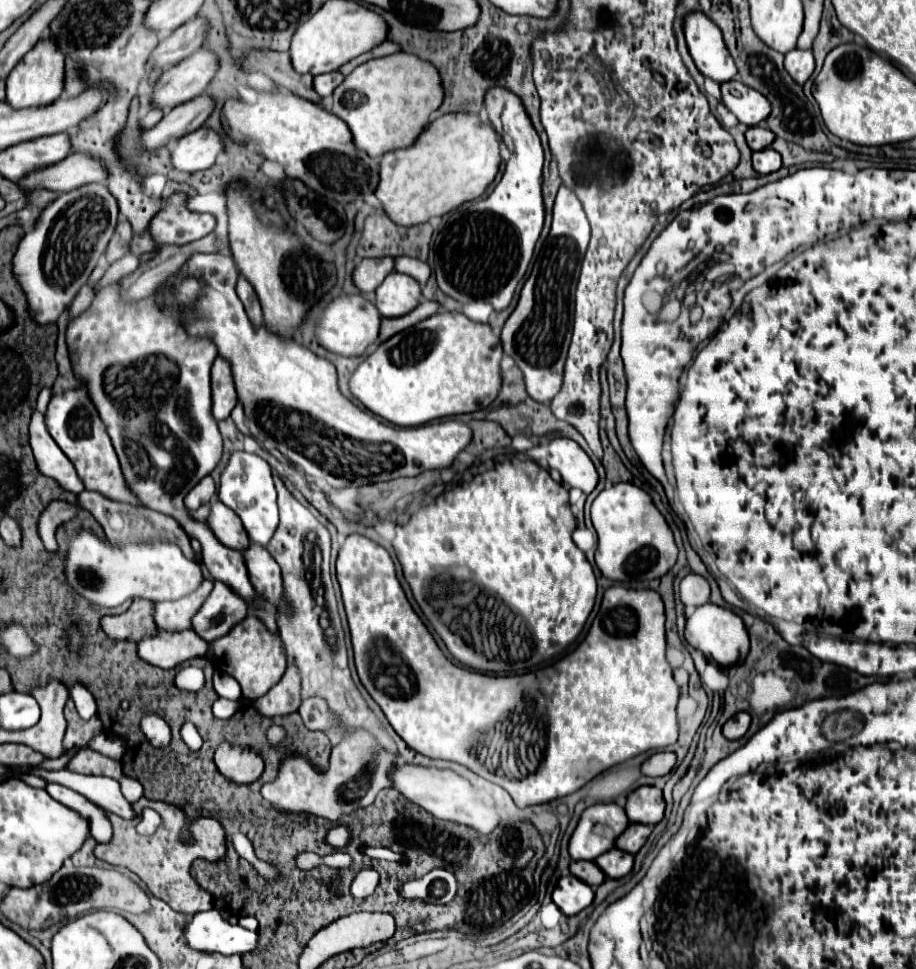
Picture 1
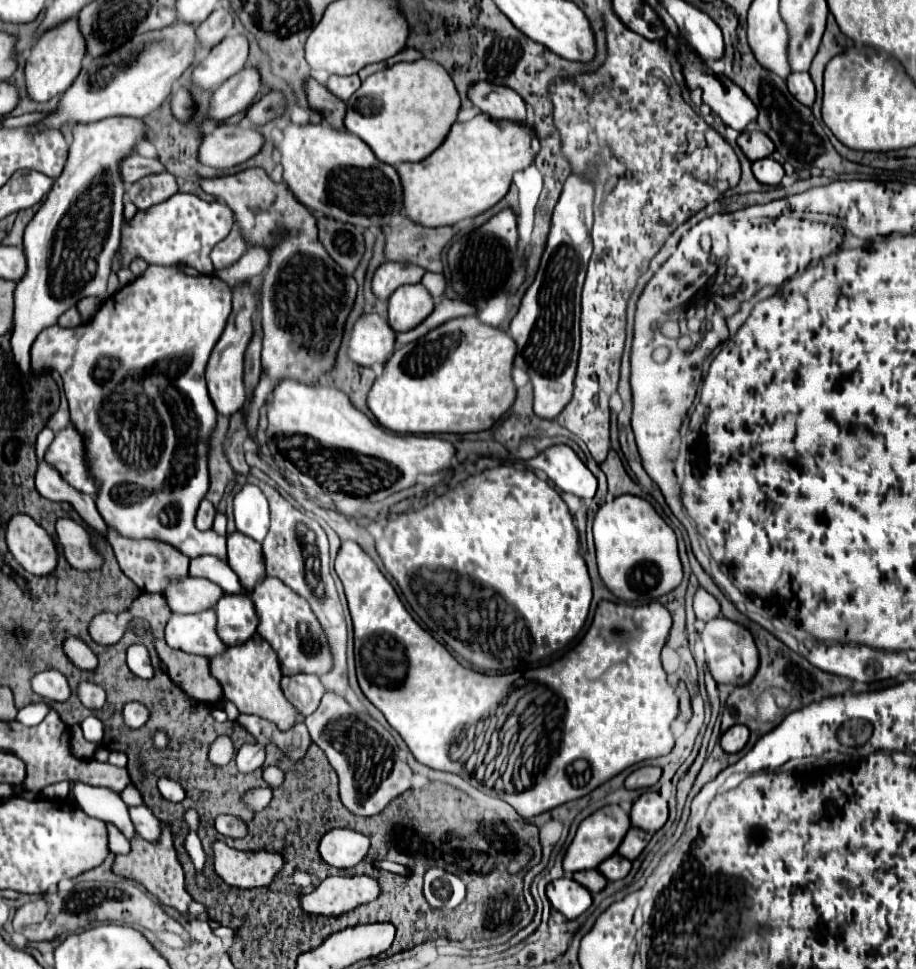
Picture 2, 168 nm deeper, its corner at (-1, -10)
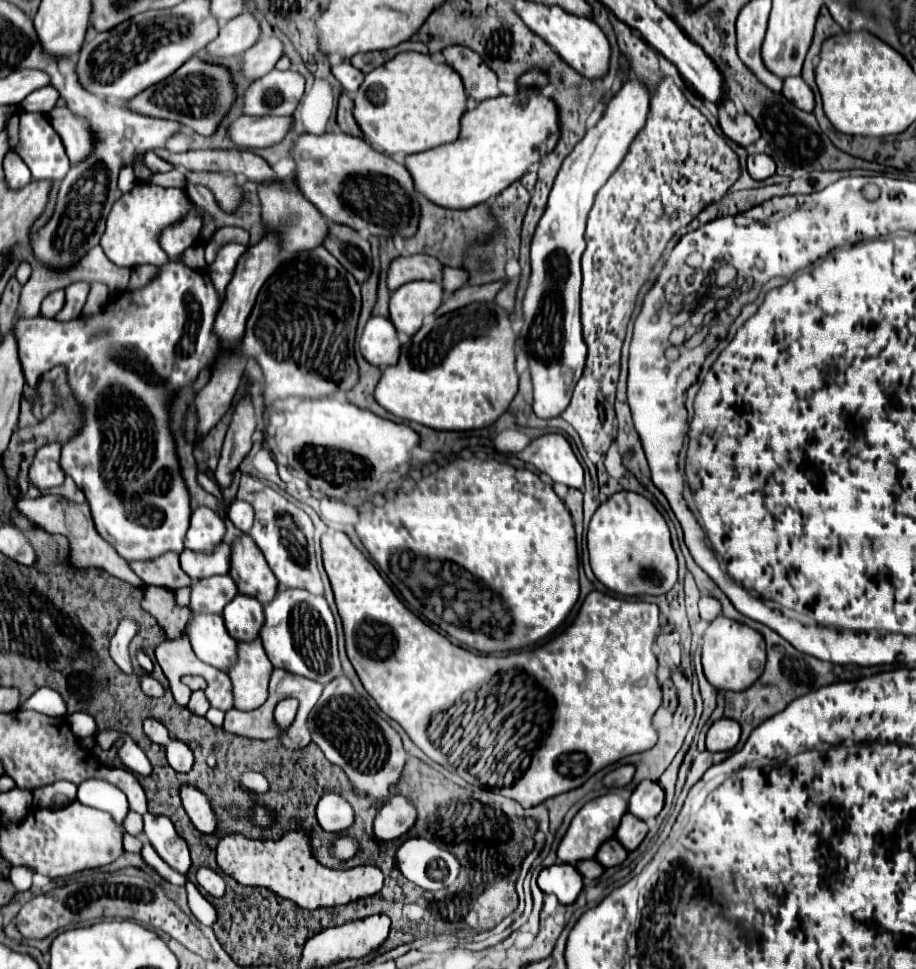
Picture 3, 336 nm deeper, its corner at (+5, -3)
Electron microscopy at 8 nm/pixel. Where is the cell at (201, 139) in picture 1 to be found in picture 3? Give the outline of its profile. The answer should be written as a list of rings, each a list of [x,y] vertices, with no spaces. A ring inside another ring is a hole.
[[[239,116],[231,122],[227,134],[237,148],[267,148],[281,142],[289,126],[289,116]]]

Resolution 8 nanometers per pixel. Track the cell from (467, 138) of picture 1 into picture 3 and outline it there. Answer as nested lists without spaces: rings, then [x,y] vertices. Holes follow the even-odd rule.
[[[519,92],[515,96],[497,96],[491,100],[483,100],[477,108],[467,110],[461,116],[461,132],[455,142],[441,144],[427,152],[407,156],[405,168],[409,170],[415,182],[415,190],[421,196],[449,210],[461,210],[461,208],[467,210],[487,202],[489,198],[495,198],[501,190],[505,190],[509,184],[519,180],[527,172],[529,164],[539,162],[541,156],[545,156],[555,148],[557,140],[559,140],[557,108],[549,98],[533,96],[533,92]]]

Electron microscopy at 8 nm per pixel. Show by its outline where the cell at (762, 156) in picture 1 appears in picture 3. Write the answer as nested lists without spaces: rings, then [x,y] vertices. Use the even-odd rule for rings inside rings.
[[[749,154],[747,170],[753,180],[765,180],[775,174],[775,162],[767,154]]]

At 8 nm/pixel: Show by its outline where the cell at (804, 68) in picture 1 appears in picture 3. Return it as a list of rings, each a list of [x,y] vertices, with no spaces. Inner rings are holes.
[[[795,76],[795,78],[785,78],[783,80],[783,96],[789,98],[797,108],[805,110],[805,112],[811,112],[815,102],[813,102],[813,92],[811,88],[807,86],[807,82],[803,82],[801,76]]]

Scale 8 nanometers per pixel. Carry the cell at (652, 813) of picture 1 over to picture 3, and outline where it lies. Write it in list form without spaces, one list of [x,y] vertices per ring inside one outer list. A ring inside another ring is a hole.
[[[643,780],[635,792],[631,794],[629,800],[629,812],[635,814],[639,820],[647,820],[647,818],[655,818],[661,808],[663,808],[663,800],[665,800],[665,792],[657,782],[651,780]]]

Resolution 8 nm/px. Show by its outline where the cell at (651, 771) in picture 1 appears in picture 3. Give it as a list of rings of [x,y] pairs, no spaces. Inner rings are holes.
[[[625,764],[625,766],[619,766],[615,768],[613,772],[609,772],[603,782],[605,786],[627,786],[631,780],[633,780],[633,774],[635,774],[635,766],[633,764]]]

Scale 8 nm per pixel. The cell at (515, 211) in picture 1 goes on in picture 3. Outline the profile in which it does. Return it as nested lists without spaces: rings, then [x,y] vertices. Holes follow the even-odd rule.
[[[449,46],[443,50],[445,62],[461,76],[465,92],[477,102],[501,94],[497,74],[481,60],[481,56],[465,46]]]

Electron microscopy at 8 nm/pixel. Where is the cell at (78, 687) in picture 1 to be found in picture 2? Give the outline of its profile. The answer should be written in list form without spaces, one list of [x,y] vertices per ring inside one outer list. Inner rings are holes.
[[[87,717],[83,723],[81,723],[81,729],[83,729],[83,735],[87,741],[93,741],[93,743],[101,743],[101,739],[104,736],[104,726],[101,725],[101,721],[97,717]]]

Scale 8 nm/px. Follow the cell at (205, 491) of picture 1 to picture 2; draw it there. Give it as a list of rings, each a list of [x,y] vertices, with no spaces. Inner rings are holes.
[[[203,499],[203,501],[201,501],[201,507],[199,507],[199,511],[197,511],[197,519],[195,519],[197,529],[199,529],[199,531],[211,529],[211,527],[213,527],[213,519],[215,519],[215,507],[213,507],[207,499]]]

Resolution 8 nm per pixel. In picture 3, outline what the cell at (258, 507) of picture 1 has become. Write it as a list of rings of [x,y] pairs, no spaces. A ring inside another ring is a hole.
[[[233,500],[233,504],[227,510],[229,520],[241,530],[241,532],[249,532],[251,530],[251,522],[255,518],[255,512],[251,510],[249,502],[243,500]]]

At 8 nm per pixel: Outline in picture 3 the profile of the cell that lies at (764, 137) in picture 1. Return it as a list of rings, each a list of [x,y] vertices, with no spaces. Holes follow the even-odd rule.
[[[731,100],[719,106],[719,126],[727,138],[731,138],[743,148],[755,144],[761,136],[755,120],[745,112],[735,112],[735,106]]]

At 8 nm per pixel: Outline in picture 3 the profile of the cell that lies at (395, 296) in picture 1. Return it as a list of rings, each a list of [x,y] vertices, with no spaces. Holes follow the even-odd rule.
[[[415,280],[403,284],[391,294],[389,318],[396,328],[401,344],[409,342],[413,334],[421,328],[423,318],[433,314],[443,298],[443,288],[439,282]]]

